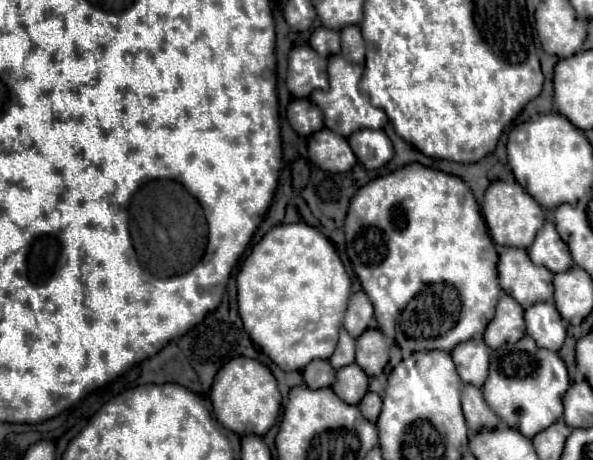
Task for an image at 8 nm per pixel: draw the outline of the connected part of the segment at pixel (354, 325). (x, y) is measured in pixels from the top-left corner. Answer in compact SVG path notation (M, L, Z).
M364 291L352 293L350 299L348 299L348 305L346 305L346 311L344 311L342 325L352 337L358 337L368 329L372 313L374 313L372 303L366 297L366 293Z

